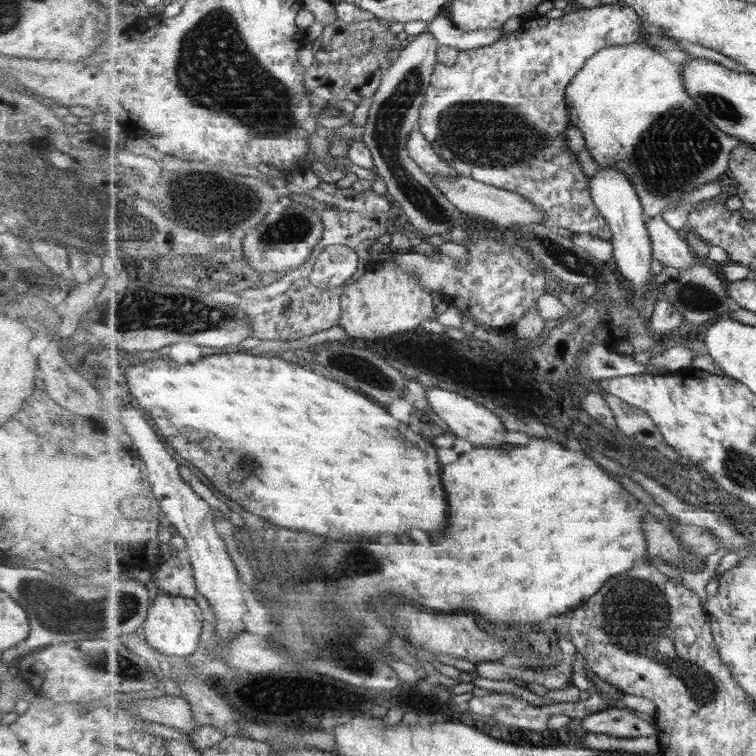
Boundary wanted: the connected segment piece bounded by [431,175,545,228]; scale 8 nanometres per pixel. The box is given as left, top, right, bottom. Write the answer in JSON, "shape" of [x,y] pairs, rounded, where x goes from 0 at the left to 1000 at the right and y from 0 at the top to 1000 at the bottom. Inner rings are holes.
{"shape":[[[610,231],[593,233],[591,237],[570,233],[570,238],[607,279],[628,288],[639,288],[639,291],[644,291],[660,302],[708,298],[708,295],[718,295],[721,292],[721,280],[716,280],[716,275],[710,270],[705,270],[697,262],[692,262],[689,257]]]}

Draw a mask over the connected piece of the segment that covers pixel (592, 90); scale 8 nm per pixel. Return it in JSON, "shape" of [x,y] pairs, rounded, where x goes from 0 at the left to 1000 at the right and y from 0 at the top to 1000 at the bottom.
{"shape":[[[844,54],[829,61],[808,61],[795,65],[778,79],[778,83],[767,93],[767,97],[758,103],[749,122],[754,164],[771,175],[774,197],[788,213],[790,222],[808,221],[825,228],[832,234],[832,238],[836,238],[837,245],[840,245],[843,258],[845,258],[845,263],[849,266],[856,288],[873,287],[876,279],[881,278],[885,270],[898,267],[898,265],[906,262],[909,257],[914,257],[917,251],[922,251],[926,246],[937,245],[938,241],[952,237],[951,233],[954,230],[959,230],[959,228],[966,225],[966,205],[970,198],[980,193],[981,189],[979,183],[967,180],[964,176],[948,169],[948,165],[942,159],[938,159],[938,155],[922,140],[917,128],[911,127],[909,118],[905,116],[903,89],[903,83],[890,83],[877,74],[874,66],[869,67],[868,62],[862,63],[856,56],[845,57]]]}

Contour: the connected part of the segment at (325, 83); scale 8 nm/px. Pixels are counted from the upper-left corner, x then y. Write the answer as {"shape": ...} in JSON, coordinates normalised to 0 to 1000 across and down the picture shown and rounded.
{"shape":[[[446,25],[430,36],[427,45],[414,56],[414,83],[407,89],[405,111],[409,122],[433,130],[434,132],[463,132],[475,138],[484,130],[491,130],[499,122],[505,101],[522,85],[530,71],[530,52],[533,46],[521,45],[515,40],[516,30],[507,25],[481,26],[460,30]]]}

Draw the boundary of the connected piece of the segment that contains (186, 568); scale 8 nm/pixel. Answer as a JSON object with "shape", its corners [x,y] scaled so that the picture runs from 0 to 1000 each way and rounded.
{"shape":[[[245,733],[212,742],[205,767],[213,782],[230,787],[257,791],[265,784],[253,742]]]}

